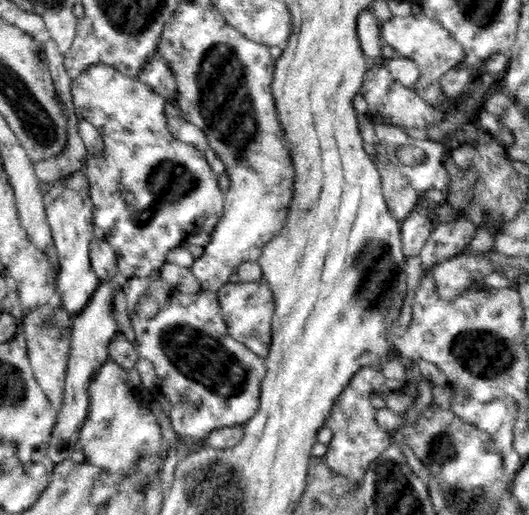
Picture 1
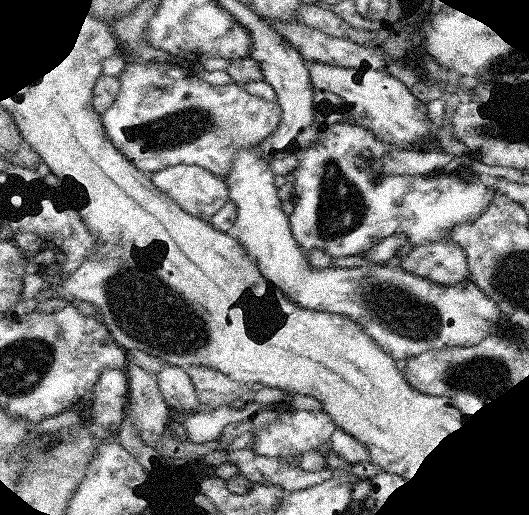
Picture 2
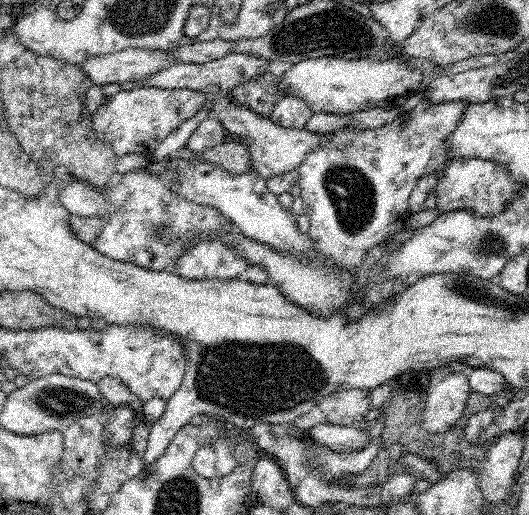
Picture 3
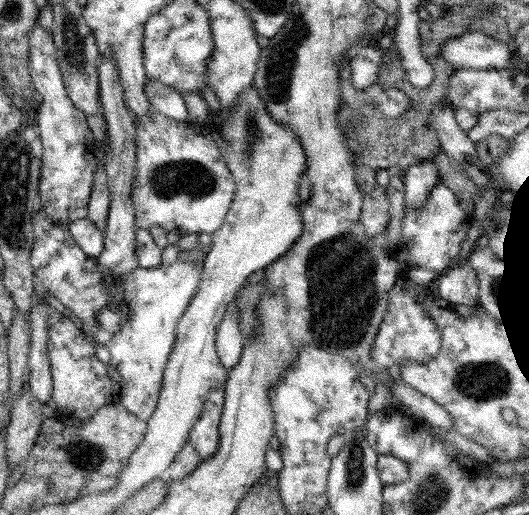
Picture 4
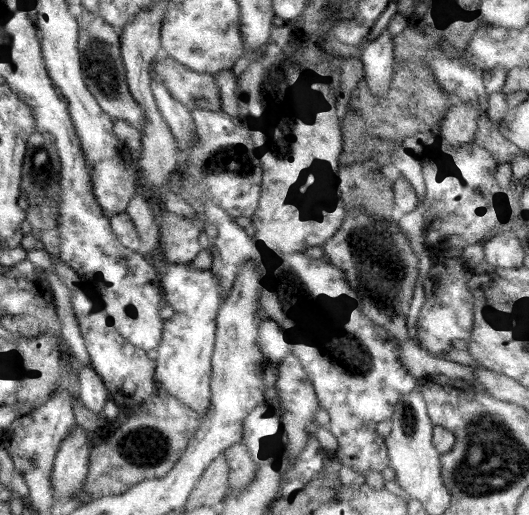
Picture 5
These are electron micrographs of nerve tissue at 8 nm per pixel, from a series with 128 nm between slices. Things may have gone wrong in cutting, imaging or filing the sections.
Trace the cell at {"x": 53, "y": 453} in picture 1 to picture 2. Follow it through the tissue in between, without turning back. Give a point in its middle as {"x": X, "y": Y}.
{"x": 283, "y": 69}

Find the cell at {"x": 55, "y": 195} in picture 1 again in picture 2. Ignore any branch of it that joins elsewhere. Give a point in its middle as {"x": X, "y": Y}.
{"x": 378, "y": 102}

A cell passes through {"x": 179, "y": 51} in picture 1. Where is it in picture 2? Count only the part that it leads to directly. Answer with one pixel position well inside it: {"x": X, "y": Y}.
{"x": 403, "y": 313}

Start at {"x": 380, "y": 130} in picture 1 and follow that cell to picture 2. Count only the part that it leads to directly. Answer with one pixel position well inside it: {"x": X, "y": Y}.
{"x": 204, "y": 425}

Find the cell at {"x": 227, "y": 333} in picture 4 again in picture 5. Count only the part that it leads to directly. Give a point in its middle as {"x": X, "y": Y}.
{"x": 275, "y": 343}

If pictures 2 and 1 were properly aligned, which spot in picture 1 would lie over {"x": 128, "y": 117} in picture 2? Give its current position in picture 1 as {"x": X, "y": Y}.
{"x": 227, "y": 412}

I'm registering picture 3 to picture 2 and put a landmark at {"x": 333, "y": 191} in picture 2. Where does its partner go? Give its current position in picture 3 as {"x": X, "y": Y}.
{"x": 337, "y": 181}

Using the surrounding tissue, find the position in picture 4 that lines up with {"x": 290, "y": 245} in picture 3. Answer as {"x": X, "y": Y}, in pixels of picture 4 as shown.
{"x": 216, "y": 247}

